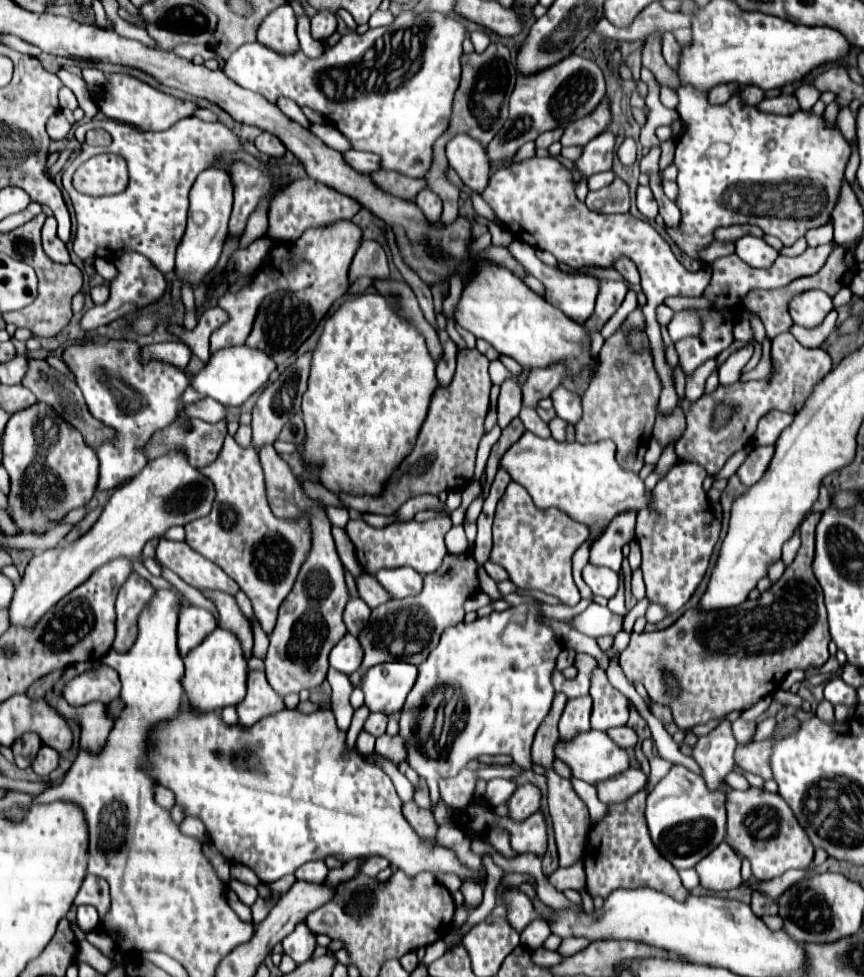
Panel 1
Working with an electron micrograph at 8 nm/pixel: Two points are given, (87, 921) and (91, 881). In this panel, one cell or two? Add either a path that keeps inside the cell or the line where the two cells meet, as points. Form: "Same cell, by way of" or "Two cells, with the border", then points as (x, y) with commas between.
Two cells, with the border (77, 907), (82, 905), (94, 906), (97, 909), (101, 924)

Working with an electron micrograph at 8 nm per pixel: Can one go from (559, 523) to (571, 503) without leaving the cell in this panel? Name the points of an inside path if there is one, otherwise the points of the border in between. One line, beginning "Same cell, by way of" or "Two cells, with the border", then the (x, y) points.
Two cells, with the border (530, 496), (537, 508), (557, 508), (557, 510), (561, 510), (562, 513), (567, 514), (573, 520), (589, 526), (589, 539), (574, 553), (572, 561)

